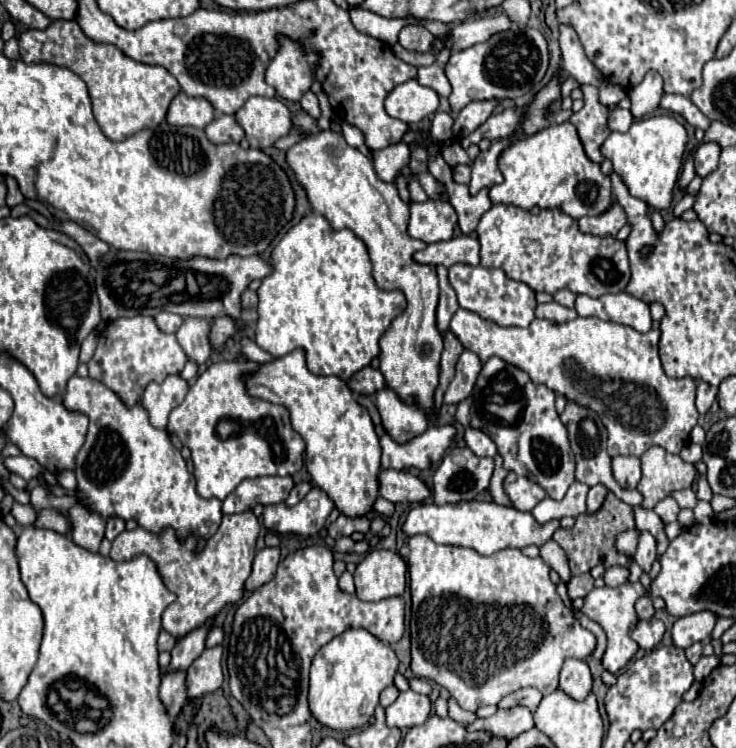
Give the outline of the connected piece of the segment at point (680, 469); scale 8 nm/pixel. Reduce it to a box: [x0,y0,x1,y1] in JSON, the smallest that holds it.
[637,447,695,509]

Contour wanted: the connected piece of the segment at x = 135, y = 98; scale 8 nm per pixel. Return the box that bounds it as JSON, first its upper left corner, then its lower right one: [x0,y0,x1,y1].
[19,21,181,141]

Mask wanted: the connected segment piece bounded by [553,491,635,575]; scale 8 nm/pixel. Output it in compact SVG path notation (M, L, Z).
M611 491L605 495L605 501L601 505L599 511L595 513L583 513L577 517L577 523L575 527L571 529L557 529L553 539L561 545L561 549L567 553L567 559L569 559L569 567L571 567L571 573L573 575L581 575L581 573L587 573L591 567L595 565L603 565L603 567L613 567L613 565L623 565L627 567L631 563L629 557L625 555L617 555L613 543L615 543L615 537L621 533L621 531L627 531L627 529L635 529L635 519L633 519L633 507L623 503L621 499L617 499Z

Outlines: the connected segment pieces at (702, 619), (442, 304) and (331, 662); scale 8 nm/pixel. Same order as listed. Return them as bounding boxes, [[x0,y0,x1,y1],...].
[[671,611,717,649],[437,265,459,333],[309,629,397,731]]

